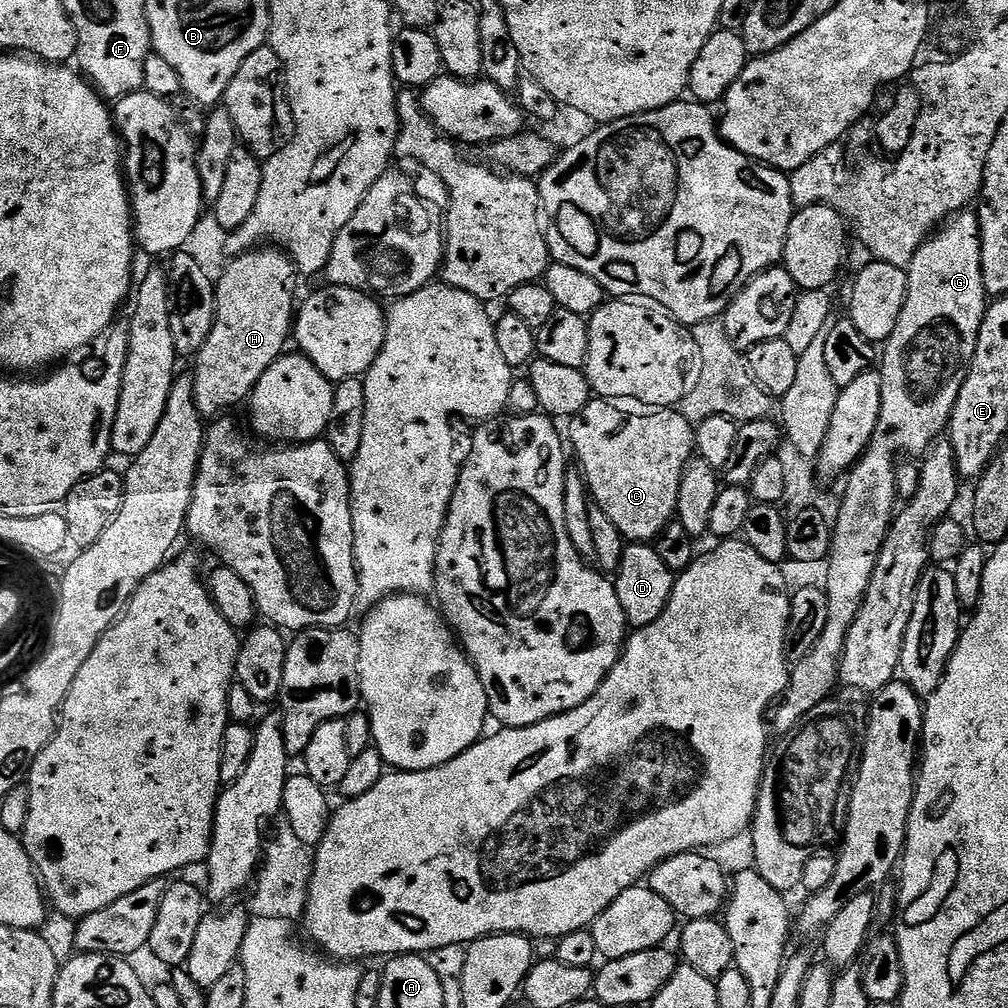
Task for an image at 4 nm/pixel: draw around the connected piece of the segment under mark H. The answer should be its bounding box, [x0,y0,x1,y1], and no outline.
[191,246,298,418]

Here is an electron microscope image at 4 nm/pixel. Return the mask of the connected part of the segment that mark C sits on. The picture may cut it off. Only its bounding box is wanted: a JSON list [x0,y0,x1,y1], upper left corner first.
[567,398,696,542]

